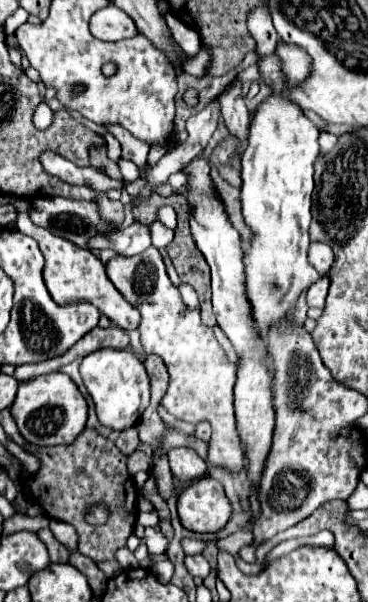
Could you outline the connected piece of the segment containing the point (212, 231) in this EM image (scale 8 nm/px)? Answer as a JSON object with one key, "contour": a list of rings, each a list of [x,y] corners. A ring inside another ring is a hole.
{"contour":[[[194,159],[190,167],[184,169],[190,175],[188,183],[188,201],[194,207],[190,217],[190,229],[192,237],[206,257],[210,269],[212,269],[212,305],[218,319],[220,329],[226,333],[226,337],[232,341],[240,363],[238,363],[238,379],[234,387],[234,407],[236,407],[236,421],[238,421],[238,433],[246,447],[248,457],[248,477],[254,481],[254,489],[258,487],[258,477],[262,475],[266,455],[270,451],[272,431],[274,431],[274,407],[272,407],[272,393],[270,393],[270,375],[264,365],[266,347],[264,339],[254,329],[252,317],[250,317],[250,303],[246,301],[246,289],[244,289],[244,265],[242,265],[242,247],[240,247],[240,235],[230,225],[224,203],[218,199],[214,185],[210,181],[210,165],[204,159]]]}

